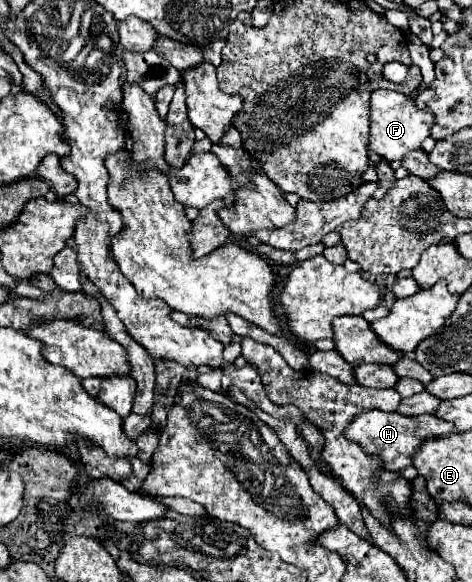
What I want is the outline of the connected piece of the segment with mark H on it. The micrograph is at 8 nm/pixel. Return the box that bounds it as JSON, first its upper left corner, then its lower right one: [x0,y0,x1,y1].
[345,411,455,471]

